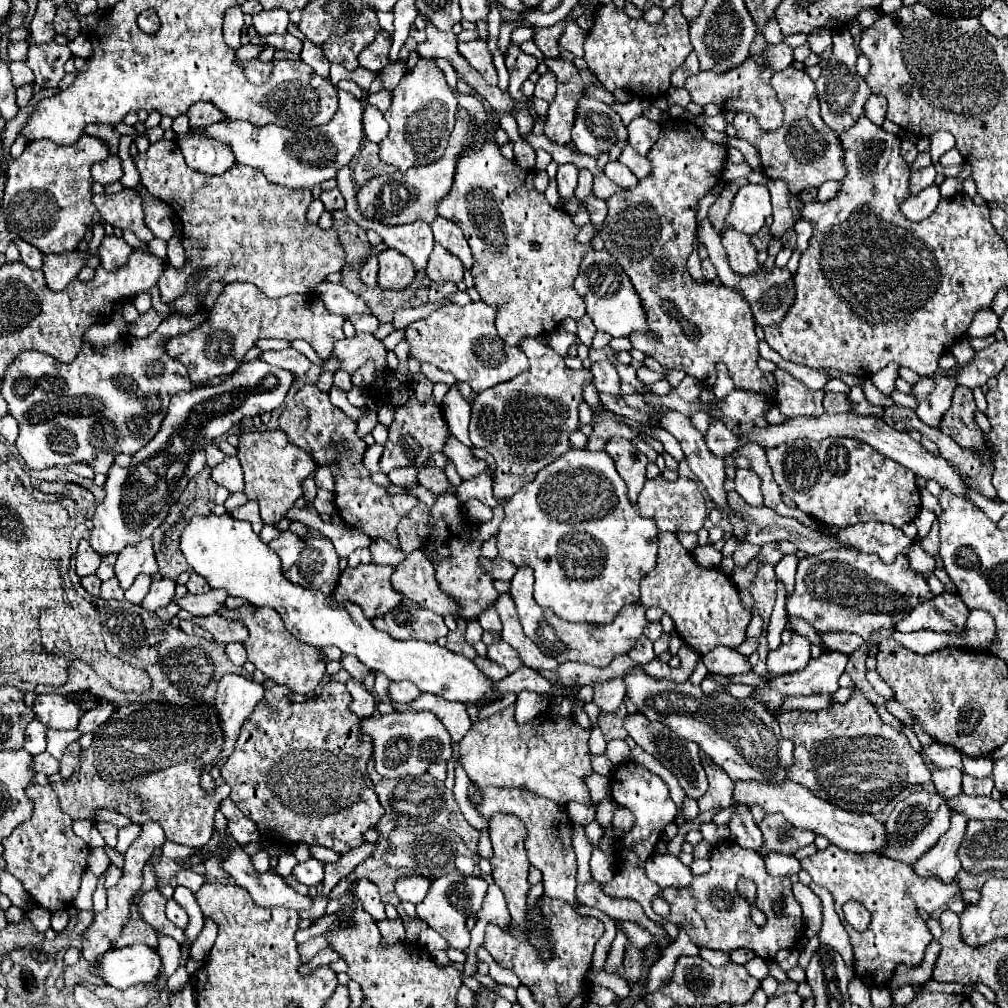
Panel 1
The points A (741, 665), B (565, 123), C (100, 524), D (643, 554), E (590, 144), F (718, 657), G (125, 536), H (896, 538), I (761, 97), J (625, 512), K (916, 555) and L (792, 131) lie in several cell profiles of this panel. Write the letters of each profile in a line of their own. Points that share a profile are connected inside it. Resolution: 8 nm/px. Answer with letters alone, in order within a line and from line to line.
A F
B
C G
D J
E
H
I
K
L

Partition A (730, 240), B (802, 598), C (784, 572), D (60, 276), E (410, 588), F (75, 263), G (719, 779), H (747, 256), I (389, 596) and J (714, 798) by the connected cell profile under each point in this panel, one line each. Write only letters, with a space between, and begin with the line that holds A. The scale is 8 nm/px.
A H
B
C
D F
E
G J
I

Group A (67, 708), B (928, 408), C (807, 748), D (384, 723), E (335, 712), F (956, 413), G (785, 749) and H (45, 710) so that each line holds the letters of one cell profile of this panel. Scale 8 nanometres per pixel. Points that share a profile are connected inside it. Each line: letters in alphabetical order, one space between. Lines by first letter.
A H
B
C
D
E
F
G

